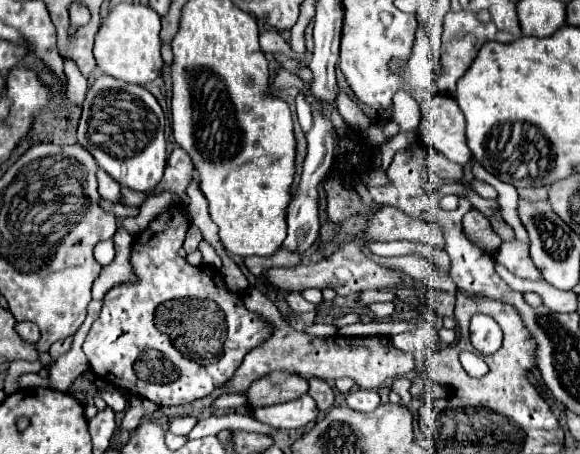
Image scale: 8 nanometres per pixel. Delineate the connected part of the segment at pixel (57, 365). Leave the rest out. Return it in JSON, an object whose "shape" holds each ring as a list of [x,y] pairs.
{"shape":[[[91,301],[89,307],[87,307],[87,319],[83,321],[81,329],[77,329],[77,333],[73,335],[73,345],[71,349],[61,355],[49,369],[49,379],[51,379],[51,387],[53,389],[59,389],[59,391],[67,391],[67,387],[73,383],[71,379],[79,377],[79,373],[83,373],[85,369],[89,369],[89,363],[87,363],[87,357],[85,353],[81,351],[81,343],[85,341],[93,321],[97,319],[101,311],[101,303],[99,301]]]}

